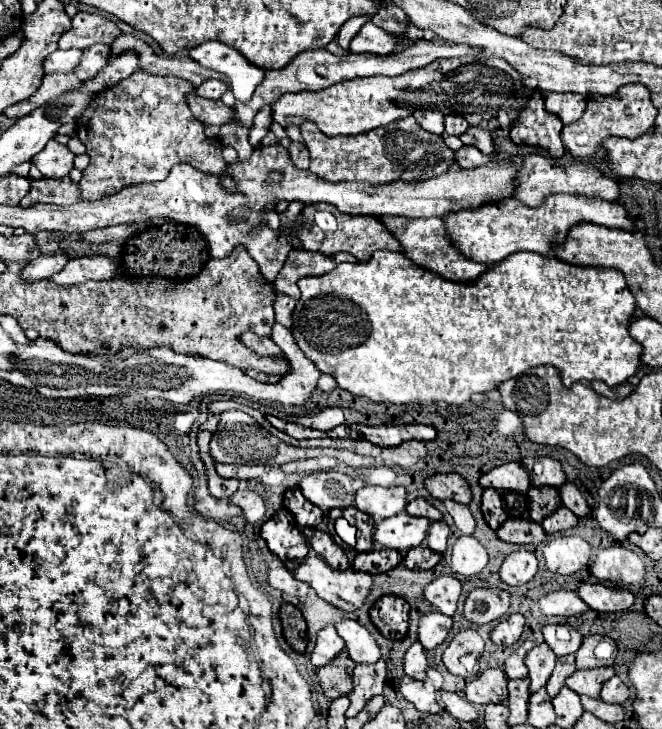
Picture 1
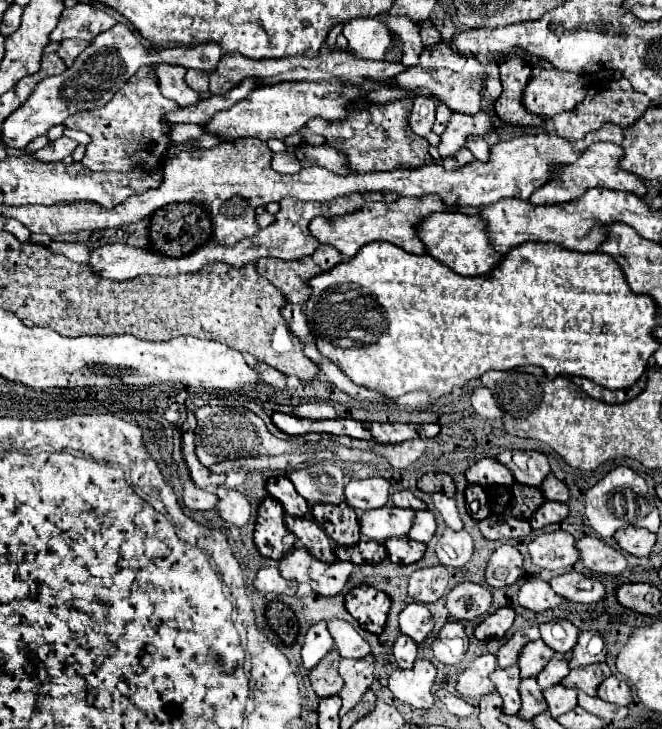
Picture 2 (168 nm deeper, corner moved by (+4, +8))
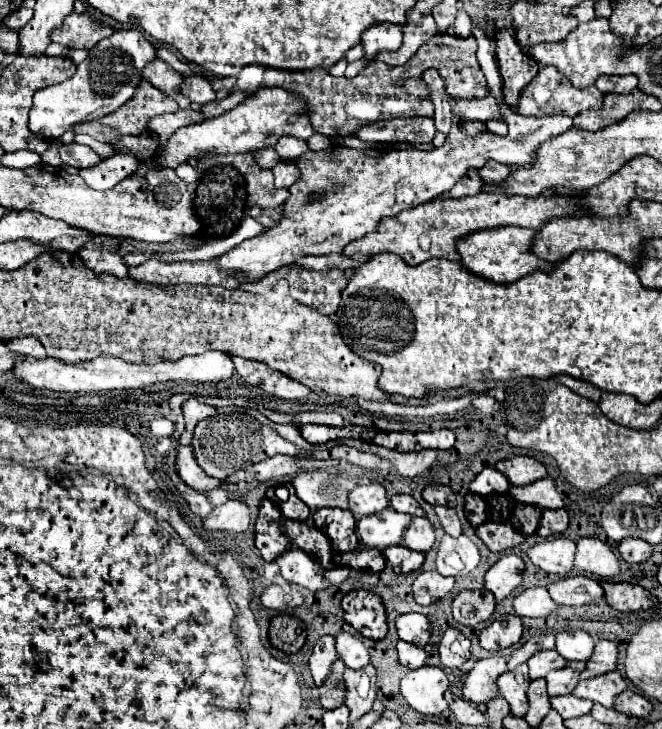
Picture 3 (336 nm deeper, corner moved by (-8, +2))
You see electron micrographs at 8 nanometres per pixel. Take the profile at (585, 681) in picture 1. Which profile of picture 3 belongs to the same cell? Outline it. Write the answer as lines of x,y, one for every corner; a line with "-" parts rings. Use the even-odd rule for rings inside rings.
614,670
612,674
602,674
600,678
580,680
572,694
578,696
578,698
598,702
598,704
602,704
606,708
612,708
614,698
624,690
626,690
626,680
620,676
618,670

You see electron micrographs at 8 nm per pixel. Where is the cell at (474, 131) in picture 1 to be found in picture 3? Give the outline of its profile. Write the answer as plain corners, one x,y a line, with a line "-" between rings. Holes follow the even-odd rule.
488,162
488,166
484,166
478,174
480,174
480,178
482,178
484,182
498,184
498,182
502,182
504,178
508,178
510,168
504,166
504,164
498,164
498,162

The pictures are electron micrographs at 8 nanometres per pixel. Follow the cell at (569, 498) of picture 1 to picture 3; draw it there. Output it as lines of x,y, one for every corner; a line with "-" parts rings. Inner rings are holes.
550,478
536,480
528,486
510,486
508,492
516,502
522,502
522,504
532,504
538,508
562,508
564,506
560,492
556,490

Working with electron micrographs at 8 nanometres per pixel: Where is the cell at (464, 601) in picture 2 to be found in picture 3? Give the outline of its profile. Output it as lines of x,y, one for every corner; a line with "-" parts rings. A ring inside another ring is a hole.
462,590
452,602
452,612
458,624
474,628
492,616
494,606
496,600
486,590

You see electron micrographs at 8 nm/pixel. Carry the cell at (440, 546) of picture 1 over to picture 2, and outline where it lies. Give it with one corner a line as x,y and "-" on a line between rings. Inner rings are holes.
430,510
424,512
416,512
416,520
412,524
412,532
408,532
408,538
416,540
416,542
430,542
434,538
436,532
436,516

